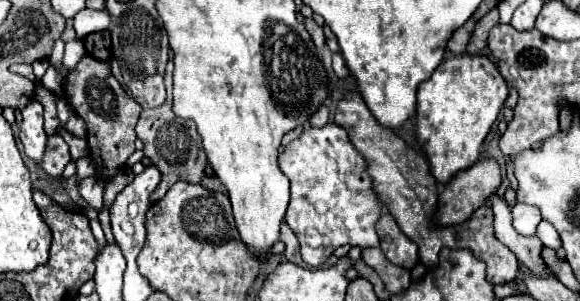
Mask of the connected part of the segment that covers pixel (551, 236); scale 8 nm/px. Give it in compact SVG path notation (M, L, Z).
M545 220L539 224L536 235L543 240L543 244L548 248L557 251L562 247L562 241L559 234L555 228L553 228L549 222L545 222Z

